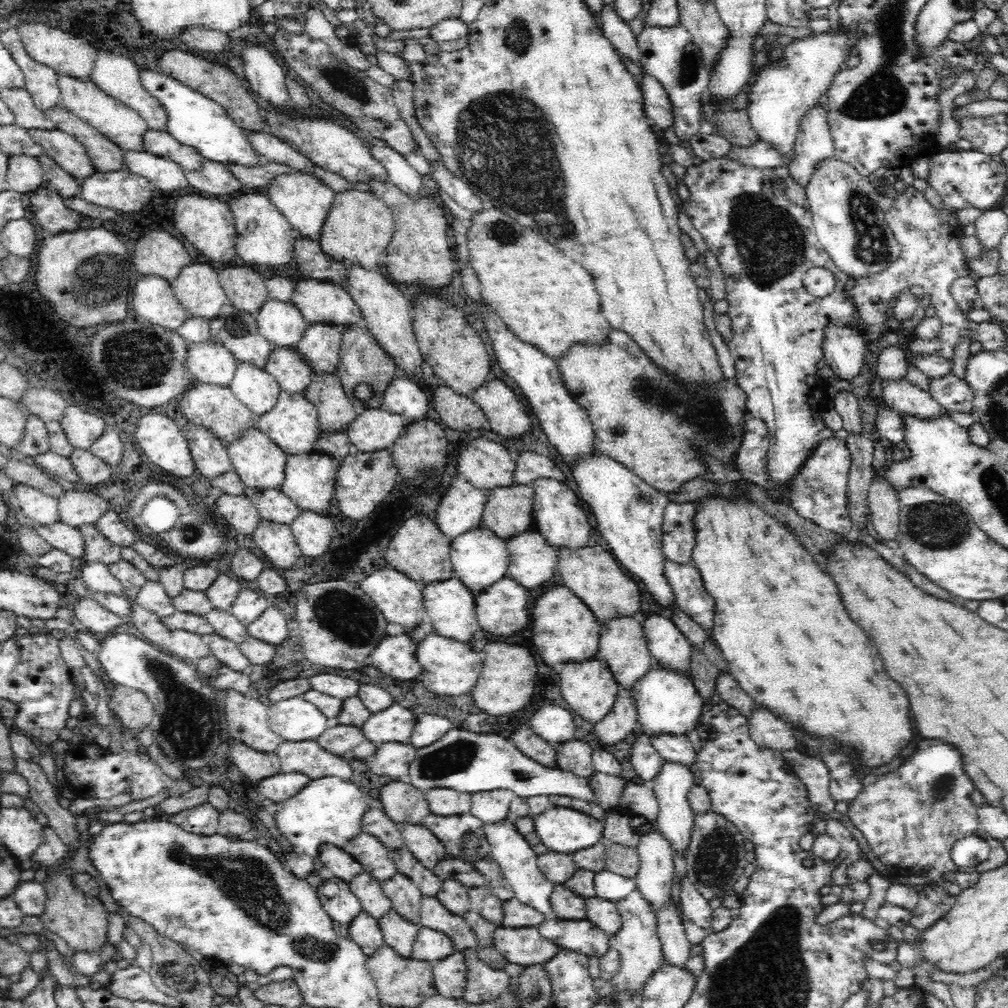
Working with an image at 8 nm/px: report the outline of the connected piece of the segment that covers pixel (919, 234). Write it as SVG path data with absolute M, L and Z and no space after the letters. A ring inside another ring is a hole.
M910 187L910 192L912 194L904 194L896 200L896 204L892 206L889 210L885 212L886 222L889 224L891 231L895 234L896 240L900 243L901 253L894 262L891 262L888 265L888 268L885 268L882 272L877 272L877 274L866 276L866 278L856 279L856 284L854 288L850 290L852 294L853 306L858 308L858 314L862 320L859 321L859 324L864 326L870 326L870 336L878 336L882 334L884 330L884 324L886 324L886 318L890 318L890 298L894 298L892 294L900 294L900 290L904 290L906 286L922 286L923 290L926 290L930 296L930 302L936 310L936 317L940 319L941 330L936 338L914 338L909 341L908 349L912 353L920 353L922 355L938 355L950 360L953 357L953 352L955 351L956 343L959 343L960 339L972 339L978 342L982 342L982 350L984 351L1002 351L1003 346L1006 341L1007 334L1002 330L1002 327L998 322L981 322L975 323L968 321L968 319L962 314L962 310L958 308L954 298L950 296L950 284L953 284L954 281L960 277L969 276L967 266L967 257L964 256L963 249L960 248L960 241L963 239L962 230L964 226L958 224L956 220L956 214L952 212L942 212L942 210L936 210L932 208L922 191Z

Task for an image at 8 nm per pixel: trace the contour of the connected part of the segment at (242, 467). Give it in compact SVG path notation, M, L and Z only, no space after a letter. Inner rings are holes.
M246 428L241 436L227 444L227 453L240 481L252 489L281 489L284 483L284 466L287 454L276 446L259 428Z

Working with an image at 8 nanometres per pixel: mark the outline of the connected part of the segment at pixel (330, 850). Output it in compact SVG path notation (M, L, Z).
M333 844L320 845L318 857L323 862L323 866L332 872L332 876L348 883L352 882L354 876L364 872L362 865L354 856Z

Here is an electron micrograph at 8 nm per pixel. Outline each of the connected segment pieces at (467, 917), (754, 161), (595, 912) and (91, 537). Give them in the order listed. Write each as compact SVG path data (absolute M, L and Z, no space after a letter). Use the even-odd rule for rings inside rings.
M474 910L464 913L464 920L469 924L476 935L476 950L480 960L494 969L504 969L506 961L496 950L493 941L493 932L498 928L492 921L486 920Z
M762 140L756 142L753 146L742 147L733 146L726 157L742 163L742 165L752 166L754 168L772 168L778 167L782 163L780 151L770 147Z
M596 896L585 899L586 916L600 930L613 937L621 927L622 917L615 902Z
M82 524L78 526L84 536L84 560L87 564L101 563L104 565L117 564L121 560L121 546L108 541L98 531L96 525Z

